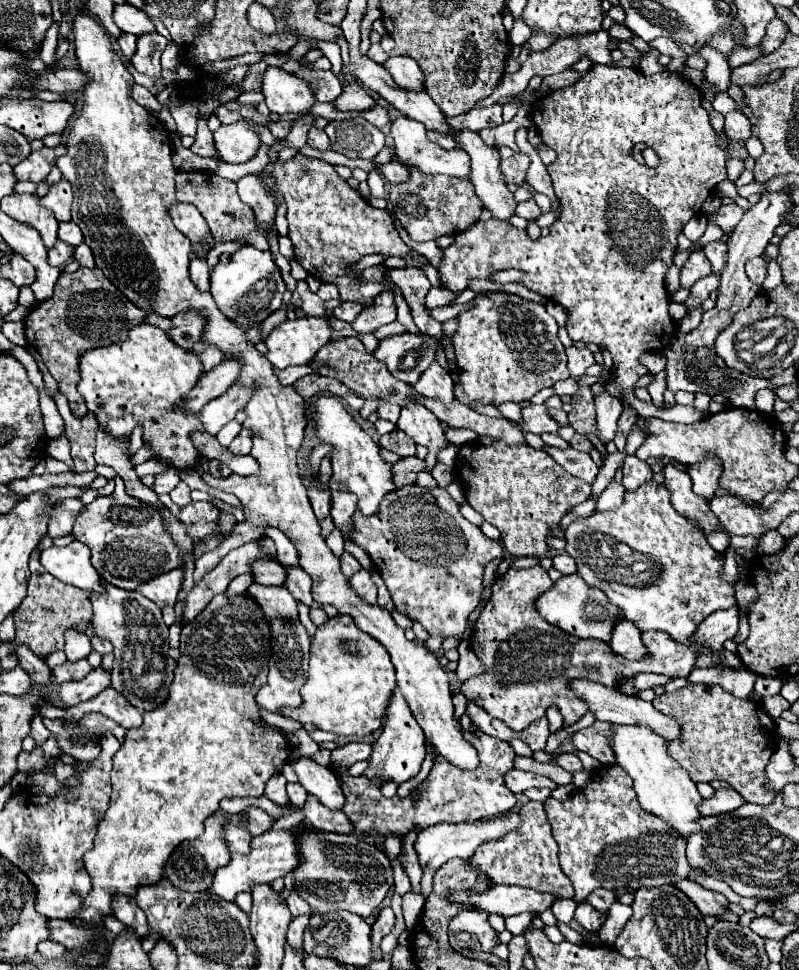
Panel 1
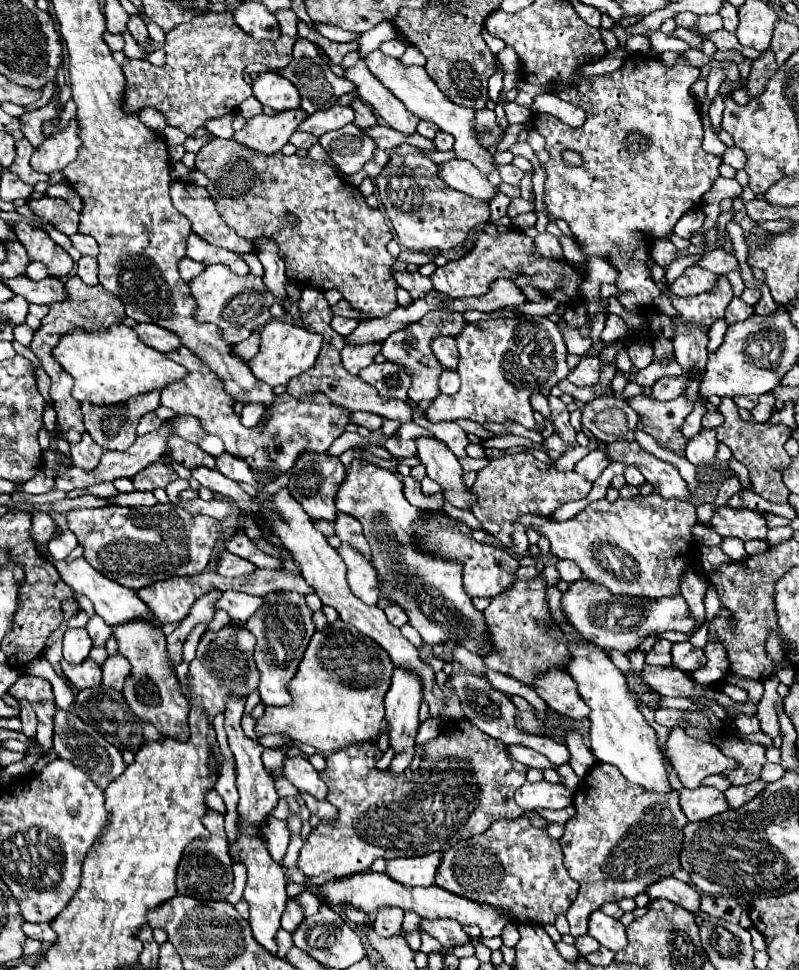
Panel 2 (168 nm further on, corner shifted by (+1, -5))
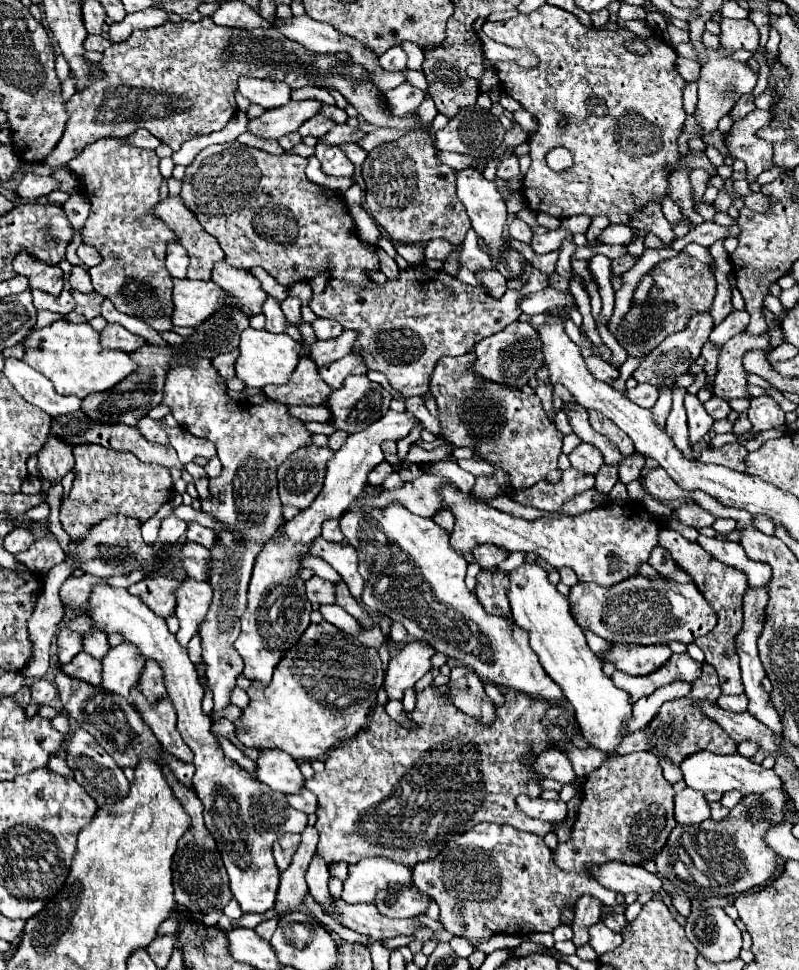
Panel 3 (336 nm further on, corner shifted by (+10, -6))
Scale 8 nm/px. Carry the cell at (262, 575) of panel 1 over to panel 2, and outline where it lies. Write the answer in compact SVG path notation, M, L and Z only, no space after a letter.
M220 552L220 564L218 564L218 574L222 576L250 576L256 572L256 566L240 556L234 556L230 552Z

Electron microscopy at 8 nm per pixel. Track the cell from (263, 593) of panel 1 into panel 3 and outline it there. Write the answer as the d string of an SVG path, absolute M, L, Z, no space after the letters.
M187 577L175 589L175 597L177 597L175 617L179 619L181 625L177 633L177 641L181 647L187 647L191 637L197 633L197 623L205 619L205 607L209 607L209 599L211 599L209 583L193 581Z

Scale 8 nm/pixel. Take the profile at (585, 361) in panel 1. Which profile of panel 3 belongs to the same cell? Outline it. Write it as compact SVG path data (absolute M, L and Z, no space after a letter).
M587 357L585 361L587 361L589 371L591 371L597 379L601 379L601 381L605 381L605 383L609 383L609 385L611 385L611 383L617 379L617 375L619 375L619 371L617 371L615 367L611 367L609 363L605 363L605 361L599 359L599 357Z

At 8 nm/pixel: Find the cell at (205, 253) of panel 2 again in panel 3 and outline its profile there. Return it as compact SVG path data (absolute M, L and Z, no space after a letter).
M217 263L217 267L213 269L213 283L235 297L235 303L243 309L245 315L253 317L263 313L263 303L269 295L263 291L259 279L253 277L249 271L235 269L227 263Z

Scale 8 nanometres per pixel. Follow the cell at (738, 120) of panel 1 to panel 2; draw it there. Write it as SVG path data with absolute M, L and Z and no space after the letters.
M730 146L730 148L724 152L722 160L724 160L726 164L730 164L732 168L736 168L736 170L746 168L746 154L744 154L744 150L738 148L738 146Z

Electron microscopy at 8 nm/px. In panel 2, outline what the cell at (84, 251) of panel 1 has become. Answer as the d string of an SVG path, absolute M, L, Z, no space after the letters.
M82 256L76 266L76 274L90 286L98 284L98 264L94 256Z

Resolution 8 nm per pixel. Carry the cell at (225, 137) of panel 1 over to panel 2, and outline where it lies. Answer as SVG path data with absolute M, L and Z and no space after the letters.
M288 110L276 116L254 116L246 122L246 126L234 134L232 140L238 144L260 152L260 154L274 154L288 142L288 138L296 132L298 124L306 118L304 110Z

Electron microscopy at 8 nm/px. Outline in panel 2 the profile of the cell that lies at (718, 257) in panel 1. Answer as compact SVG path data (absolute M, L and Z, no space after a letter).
M724 274L716 276L716 284L710 292L698 294L696 298L672 296L672 304L686 322L702 322L710 326L716 318L724 316L726 306L732 300L732 286Z

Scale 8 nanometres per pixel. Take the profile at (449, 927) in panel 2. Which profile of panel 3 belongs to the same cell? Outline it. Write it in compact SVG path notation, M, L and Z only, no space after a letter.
M333 899L331 909L325 909L323 905L321 905L321 909L327 915L331 915L331 913L337 915L341 925L345 925L357 933L371 935L375 941L383 941L383 939L397 937L397 935L411 935L411 933L415 933L417 927L421 927L413 919L383 917L373 903L349 905L343 899Z

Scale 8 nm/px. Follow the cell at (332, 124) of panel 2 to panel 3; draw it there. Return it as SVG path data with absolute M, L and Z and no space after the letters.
M315 115L313 119L305 121L299 129L299 135L305 137L305 135L311 135L311 137L323 137L327 131L331 131L331 127L335 127L335 123L331 119L327 119L325 115Z

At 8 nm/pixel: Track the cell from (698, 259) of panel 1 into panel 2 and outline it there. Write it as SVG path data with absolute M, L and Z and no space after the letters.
M688 266L684 270L684 274L680 274L674 284L672 284L672 292L678 296L694 296L694 294L702 294L706 290L712 290L714 284L714 272L702 270L700 266Z

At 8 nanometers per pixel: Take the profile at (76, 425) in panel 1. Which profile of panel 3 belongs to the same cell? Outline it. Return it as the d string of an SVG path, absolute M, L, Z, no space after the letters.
M101 445L73 447L75 455L75 481L69 495L61 501L59 520L71 541L77 541L89 533L91 527L111 515L135 517L145 523L157 513L161 505L173 499L173 479L167 467L155 463L141 463L135 455L109 451Z

